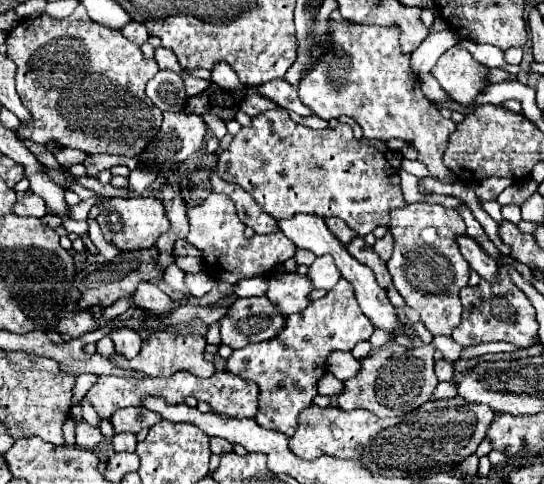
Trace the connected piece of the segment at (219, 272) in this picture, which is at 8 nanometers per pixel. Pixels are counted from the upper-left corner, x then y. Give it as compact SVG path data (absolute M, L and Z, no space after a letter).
M212 192L202 204L188 210L188 220L190 220L190 232L186 240L204 252L206 274L216 280L226 280L230 284L236 284L242 278L270 276L274 264L286 262L288 258L294 256L296 250L296 246L292 246L292 240L286 238L282 232L255 234L250 239L244 238L244 222L238 218L236 206L226 194Z

